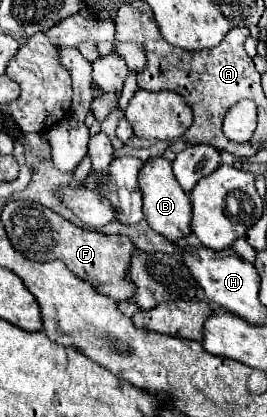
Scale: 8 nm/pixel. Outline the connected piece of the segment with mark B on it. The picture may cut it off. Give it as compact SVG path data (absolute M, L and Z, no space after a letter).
M166 157L148 159L142 167L142 173L138 175L138 185L144 199L144 217L154 231L168 237L170 241L178 241L180 237L190 233L192 205L188 195L182 191L182 187L178 187L178 181L174 179L172 173L172 163Z

